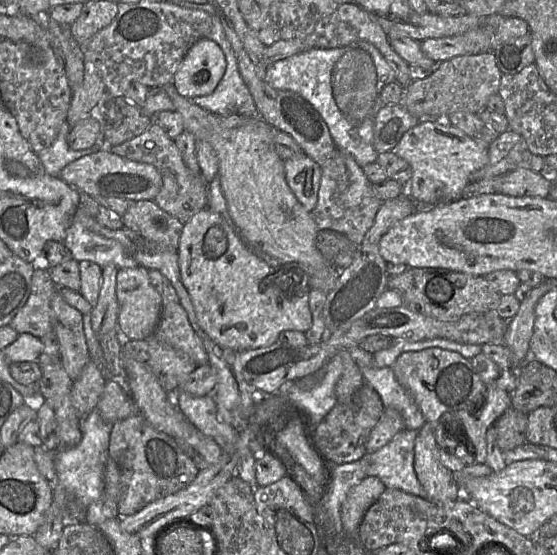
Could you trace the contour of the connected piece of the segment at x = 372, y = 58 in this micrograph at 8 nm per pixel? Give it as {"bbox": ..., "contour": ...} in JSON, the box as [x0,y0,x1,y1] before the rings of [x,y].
{"bbox":[265,41,395,168],"contour":[[[357,41],[332,49],[310,49],[279,60],[266,68],[265,80],[274,89],[291,91],[309,102],[321,115],[338,151],[353,157],[364,168],[376,161],[378,153],[373,146],[375,117],[383,106],[381,90],[395,81],[395,74],[380,51],[372,44]]]}

